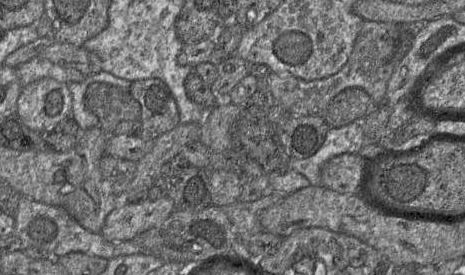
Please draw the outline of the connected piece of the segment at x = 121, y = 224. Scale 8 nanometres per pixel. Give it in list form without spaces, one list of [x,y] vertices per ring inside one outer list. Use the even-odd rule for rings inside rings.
[[[168,196],[137,203],[120,201],[106,217],[100,234],[111,242],[133,240],[140,233],[161,224],[174,211],[173,200]]]

